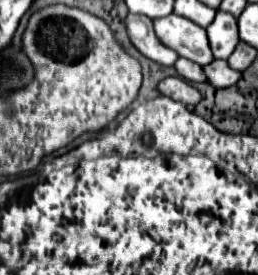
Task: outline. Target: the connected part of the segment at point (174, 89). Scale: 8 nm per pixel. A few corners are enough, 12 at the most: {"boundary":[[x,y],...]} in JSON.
{"boundary":[[165,78],[159,92],[177,102],[195,106],[201,100],[191,82]]}

